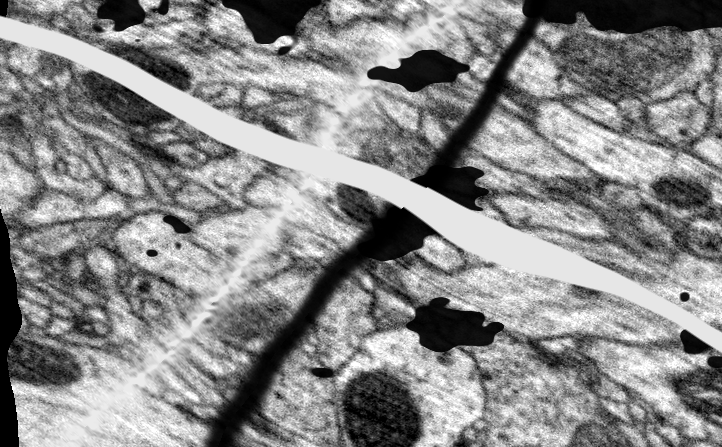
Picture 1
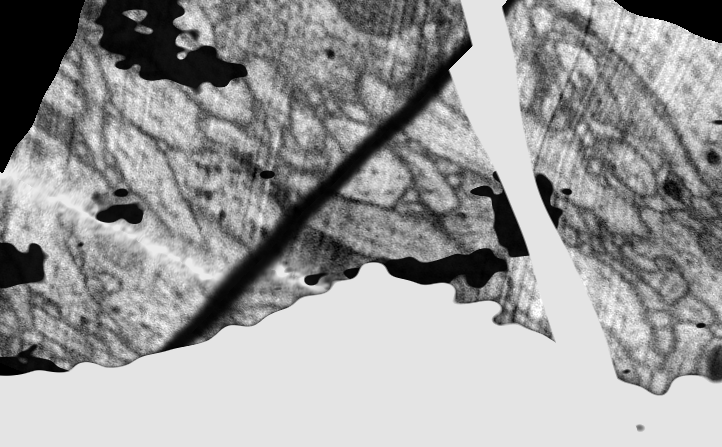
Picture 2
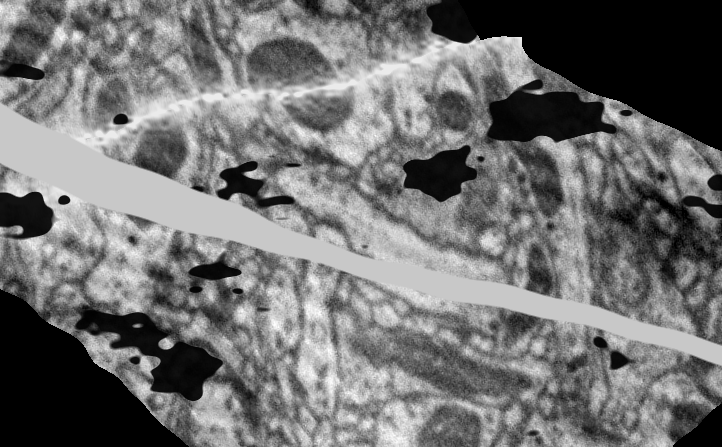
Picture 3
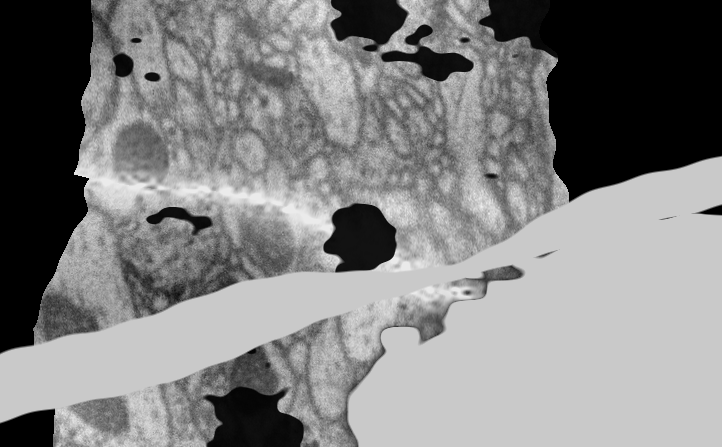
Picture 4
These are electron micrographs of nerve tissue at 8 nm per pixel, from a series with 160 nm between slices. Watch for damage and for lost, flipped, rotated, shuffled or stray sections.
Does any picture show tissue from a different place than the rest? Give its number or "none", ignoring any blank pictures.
3

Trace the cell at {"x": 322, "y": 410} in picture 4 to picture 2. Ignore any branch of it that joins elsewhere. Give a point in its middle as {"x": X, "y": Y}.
{"x": 415, "y": 243}

